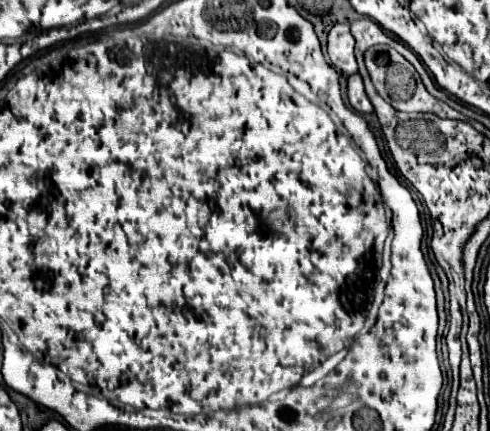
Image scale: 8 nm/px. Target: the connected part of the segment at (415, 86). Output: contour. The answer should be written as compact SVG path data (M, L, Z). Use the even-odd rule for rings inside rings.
M374 45L364 53L364 61L366 61L366 69L370 73L370 79L376 87L376 91L394 109L406 111L406 113L434 113L434 115L444 117L444 119L447 117L454 120L466 120L462 113L448 107L444 101L432 97L426 91L426 87L420 81L420 75L414 71L414 67L396 49L388 47L388 45Z

